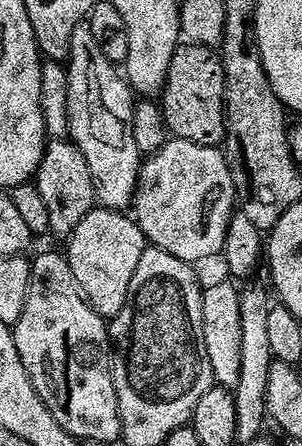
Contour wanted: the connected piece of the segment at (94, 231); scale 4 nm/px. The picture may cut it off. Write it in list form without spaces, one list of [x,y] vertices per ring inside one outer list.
[[[95,208],[76,224],[67,242],[64,253],[83,298],[103,320],[115,318],[124,308],[132,272],[136,272],[136,264],[140,264],[140,256],[146,251],[145,232],[129,213]]]

